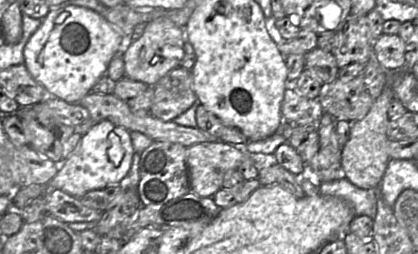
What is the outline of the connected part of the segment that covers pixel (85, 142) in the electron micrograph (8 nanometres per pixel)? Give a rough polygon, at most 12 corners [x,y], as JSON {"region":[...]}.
{"region":[[102,120],[59,164],[49,189],[80,199],[118,185],[129,131]]}

